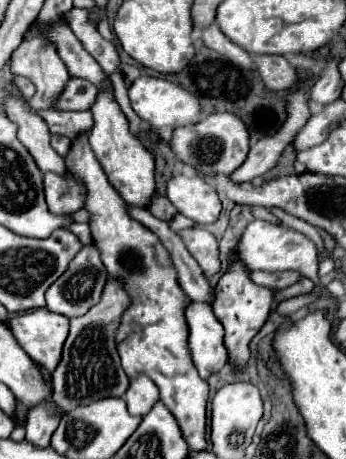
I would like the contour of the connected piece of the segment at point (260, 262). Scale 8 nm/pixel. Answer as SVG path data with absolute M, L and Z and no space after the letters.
M264 220L250 222L236 244L236 256L248 270L264 270L264 272L286 272L294 270L302 276L312 278L318 284L318 252L310 238L288 228L288 226L272 226Z

